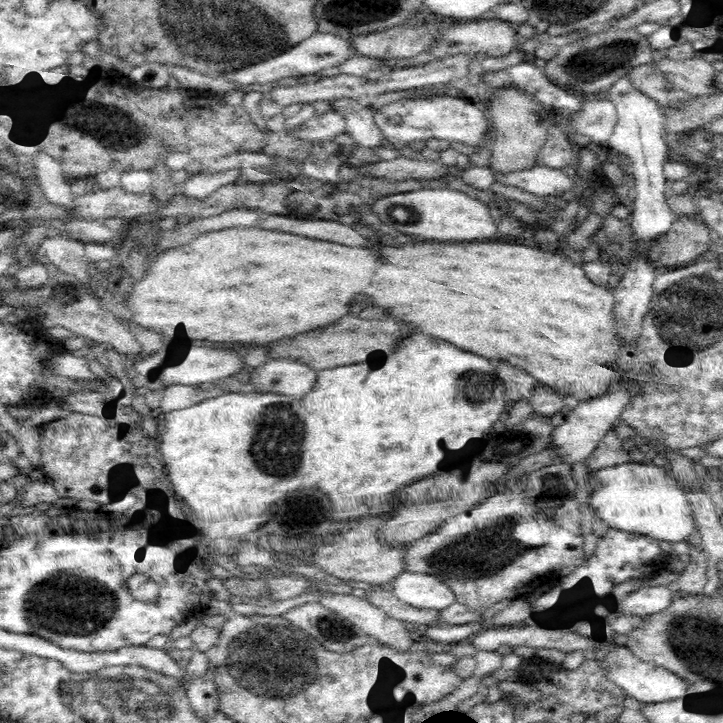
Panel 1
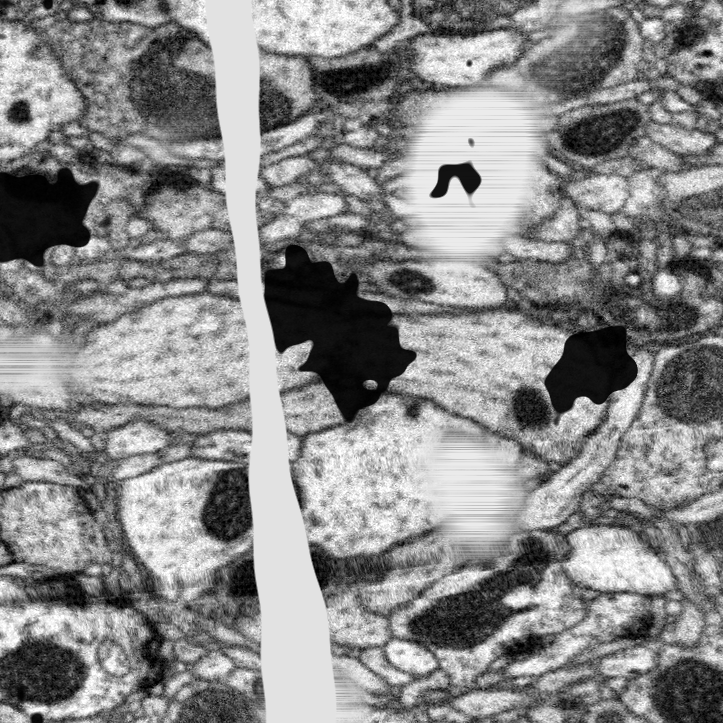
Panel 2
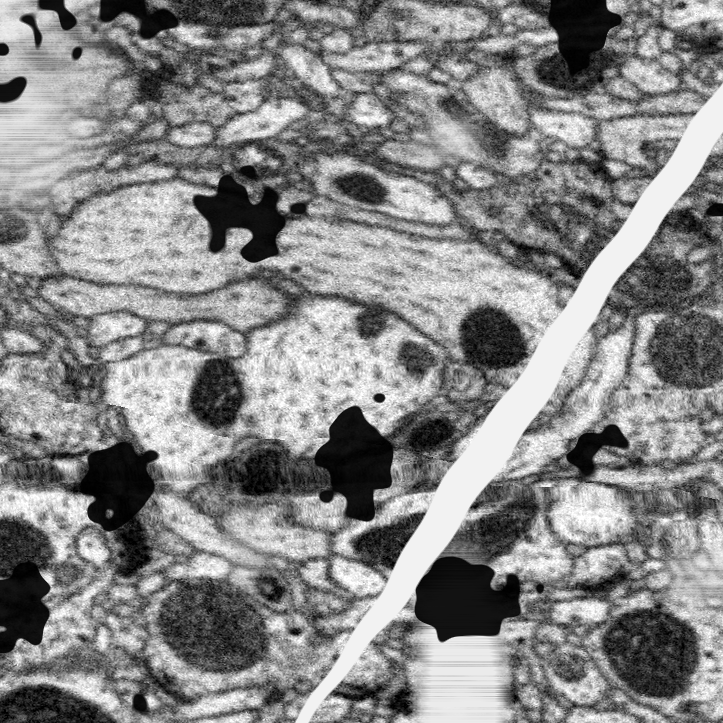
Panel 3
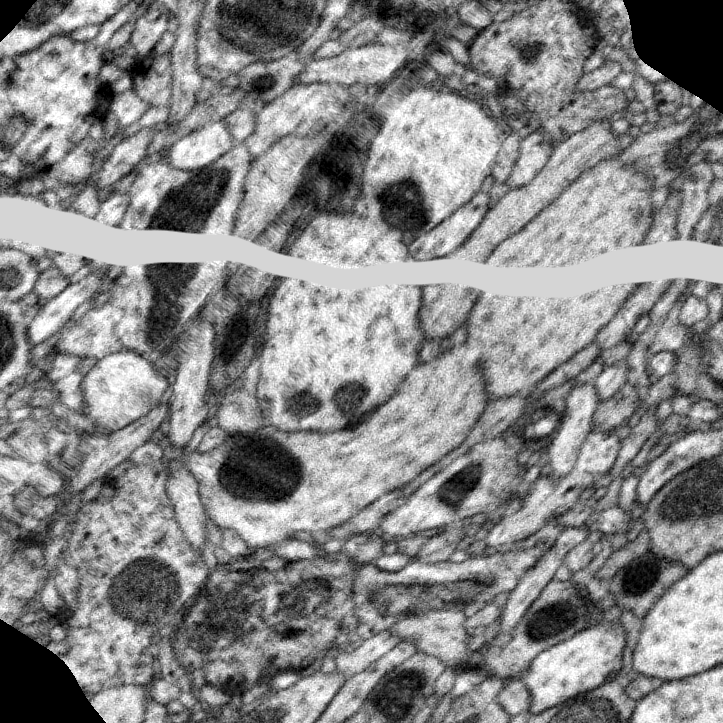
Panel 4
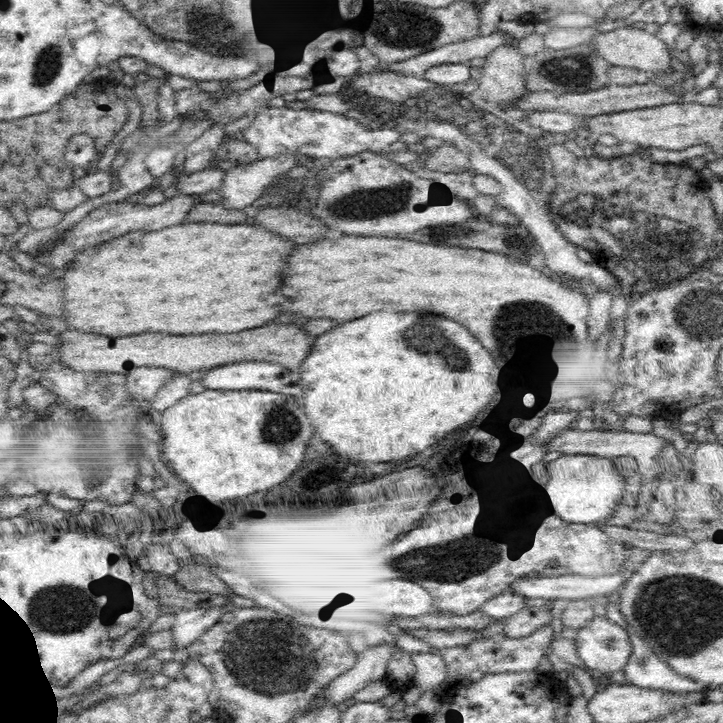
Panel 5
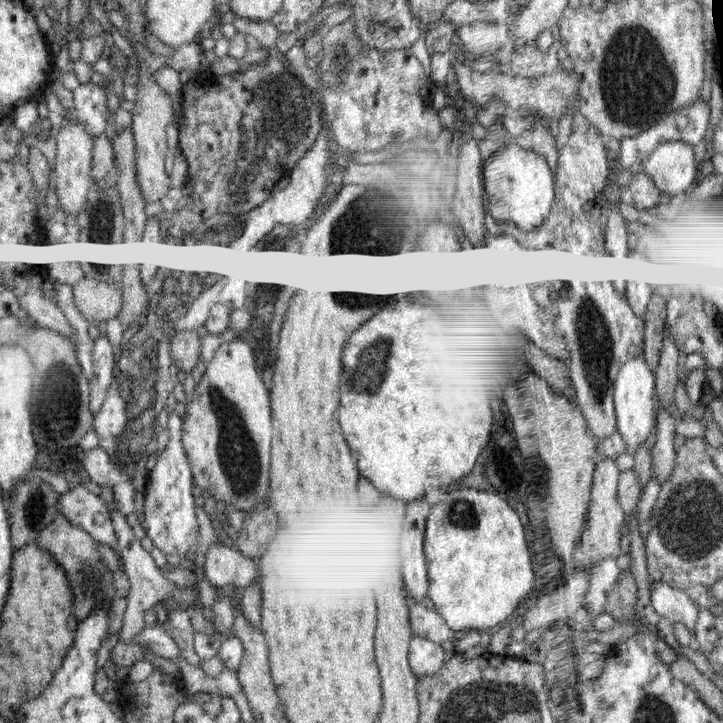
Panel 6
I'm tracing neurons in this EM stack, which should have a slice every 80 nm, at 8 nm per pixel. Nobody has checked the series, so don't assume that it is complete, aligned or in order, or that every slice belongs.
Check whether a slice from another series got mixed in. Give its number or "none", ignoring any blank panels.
none

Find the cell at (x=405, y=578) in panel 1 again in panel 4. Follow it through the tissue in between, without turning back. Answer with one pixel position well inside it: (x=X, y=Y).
(x=198, y=148)

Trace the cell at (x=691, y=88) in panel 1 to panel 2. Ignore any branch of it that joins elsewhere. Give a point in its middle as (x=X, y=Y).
(x=680, y=141)

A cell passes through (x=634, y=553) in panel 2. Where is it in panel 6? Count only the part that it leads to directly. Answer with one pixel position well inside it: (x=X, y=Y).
(x=522, y=183)

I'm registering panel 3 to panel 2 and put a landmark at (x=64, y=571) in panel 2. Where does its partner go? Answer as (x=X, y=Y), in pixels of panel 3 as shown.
(x=52, y=450)

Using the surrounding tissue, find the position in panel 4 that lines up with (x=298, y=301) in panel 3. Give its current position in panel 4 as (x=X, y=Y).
(x=408, y=359)

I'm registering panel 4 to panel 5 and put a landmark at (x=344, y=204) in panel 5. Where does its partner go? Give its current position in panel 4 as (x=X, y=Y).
(x=493, y=455)

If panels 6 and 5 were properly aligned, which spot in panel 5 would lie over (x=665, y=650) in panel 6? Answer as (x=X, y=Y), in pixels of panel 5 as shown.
(x=134, y=626)

